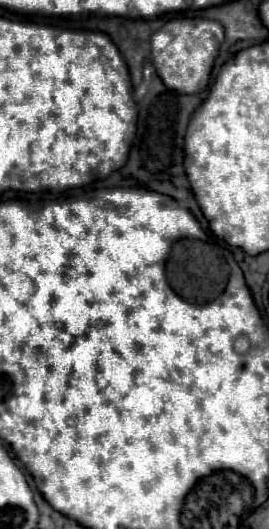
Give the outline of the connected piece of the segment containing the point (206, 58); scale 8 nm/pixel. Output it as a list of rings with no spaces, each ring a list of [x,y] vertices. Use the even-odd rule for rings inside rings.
[[[172,19],[152,35],[152,59],[156,73],[172,91],[194,95],[206,89],[224,27],[210,19]]]

